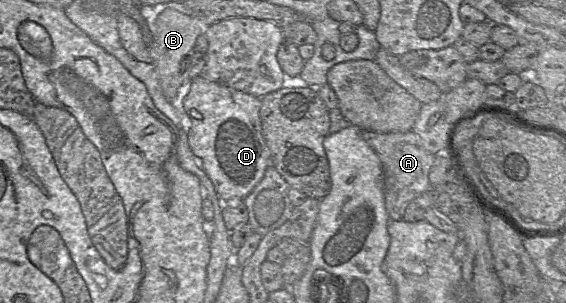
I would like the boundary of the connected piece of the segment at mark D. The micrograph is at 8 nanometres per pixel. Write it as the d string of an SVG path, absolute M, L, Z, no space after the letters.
M198 76L190 81L183 107L191 122L187 133L189 147L213 183L218 197L223 203L242 201L262 180L266 169L272 166L270 151L262 134L261 99Z

